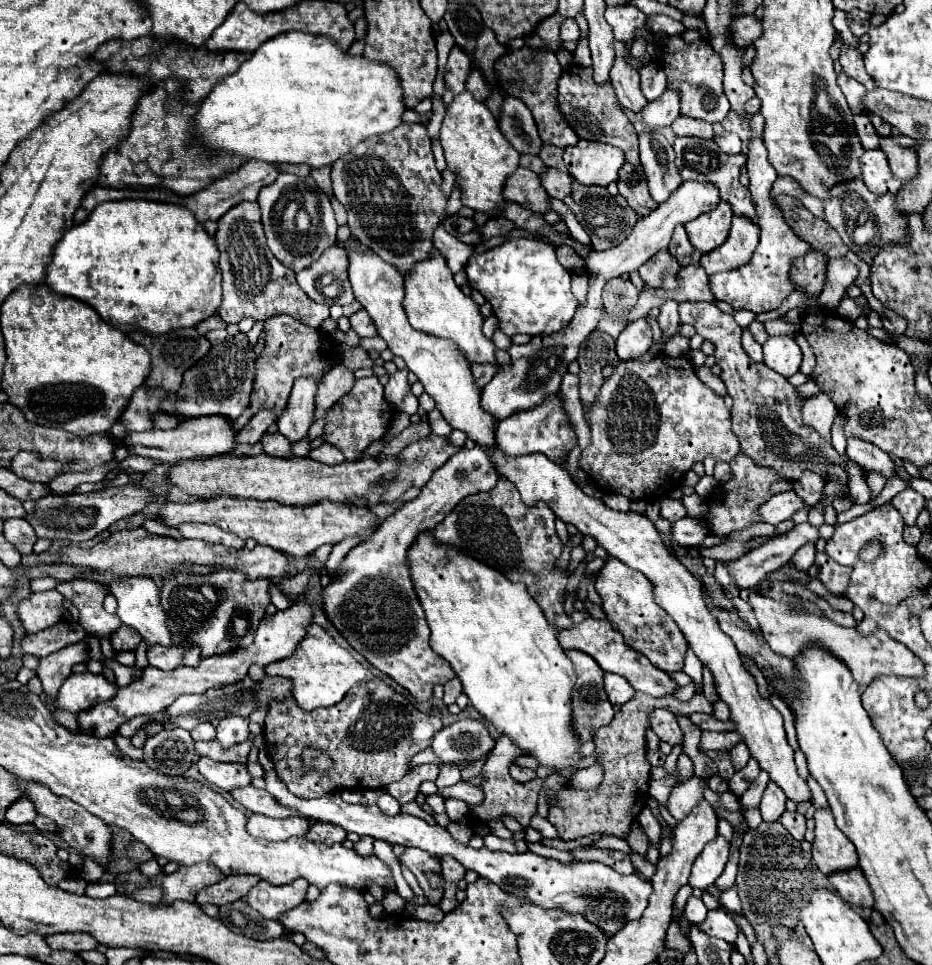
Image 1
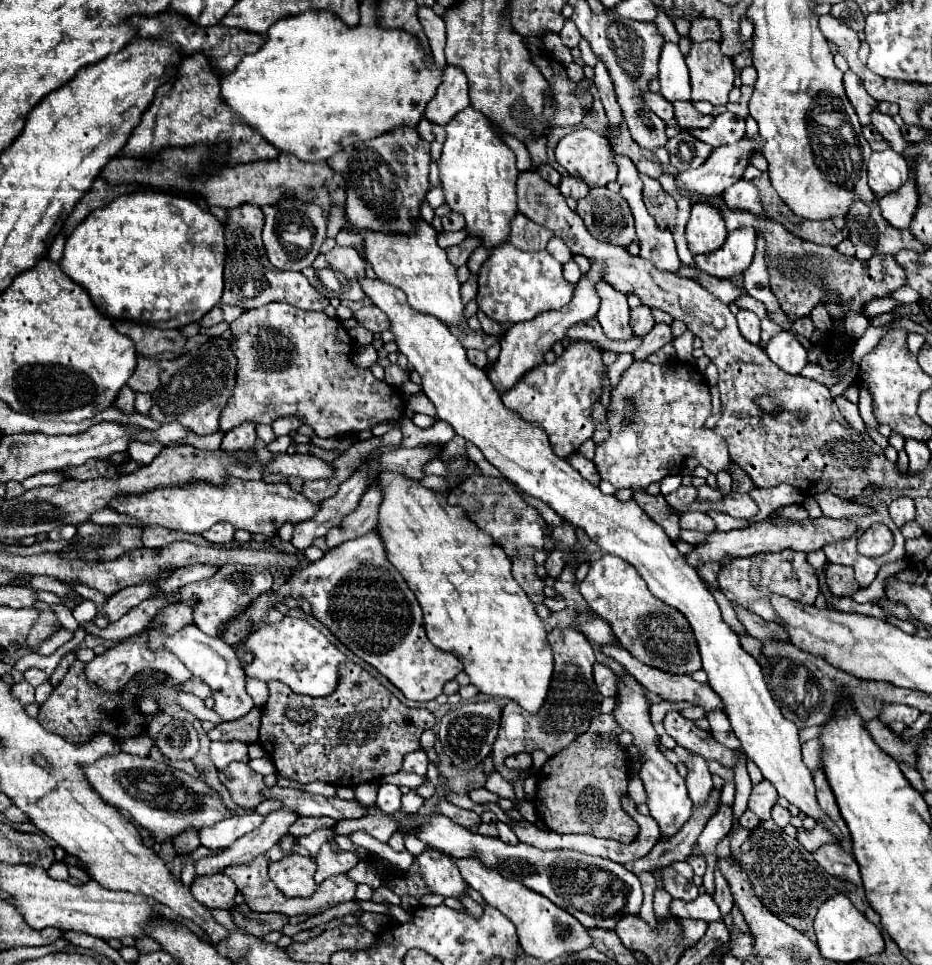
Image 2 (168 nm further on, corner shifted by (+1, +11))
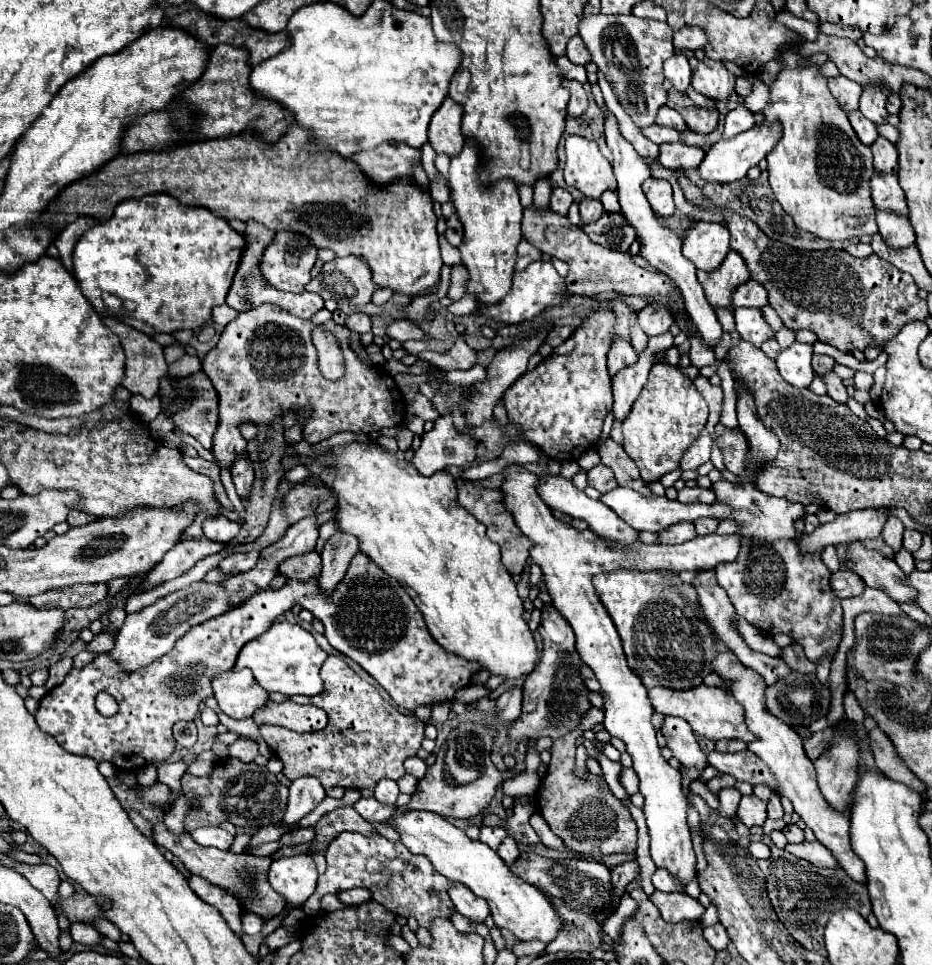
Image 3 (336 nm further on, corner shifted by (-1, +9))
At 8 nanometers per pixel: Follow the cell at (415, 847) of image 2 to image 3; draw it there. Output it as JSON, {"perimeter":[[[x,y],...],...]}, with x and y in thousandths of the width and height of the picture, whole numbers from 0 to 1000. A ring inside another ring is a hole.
{"perimeter":[[[439,840],[432,847],[426,847],[422,853],[430,863],[430,874],[445,886],[456,886],[465,898],[484,913],[501,917],[510,927],[518,930],[525,936],[529,954],[533,961],[546,963],[557,975],[583,975],[591,977],[602,963],[606,963],[604,952],[595,944],[589,932],[576,919],[568,917],[559,909],[550,907],[542,892],[520,874],[505,872],[495,859],[480,853],[469,842],[462,840]]]}

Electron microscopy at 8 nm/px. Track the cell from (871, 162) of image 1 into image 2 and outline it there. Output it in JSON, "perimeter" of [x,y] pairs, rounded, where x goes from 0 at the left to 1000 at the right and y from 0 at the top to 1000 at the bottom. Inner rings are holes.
{"perimeter":[[[958,154],[937,159],[930,177],[932,177],[932,194],[943,206],[950,204],[952,200],[965,198],[975,183],[973,167]]]}

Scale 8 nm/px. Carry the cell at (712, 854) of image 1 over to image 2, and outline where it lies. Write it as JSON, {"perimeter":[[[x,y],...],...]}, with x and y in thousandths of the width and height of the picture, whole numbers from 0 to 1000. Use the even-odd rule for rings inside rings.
{"perimeter":[[[774,834],[771,840],[759,851],[754,863],[750,865],[750,878],[754,882],[754,886],[765,884],[767,876],[780,867],[780,863],[786,857],[786,847],[784,847],[784,834]]]}

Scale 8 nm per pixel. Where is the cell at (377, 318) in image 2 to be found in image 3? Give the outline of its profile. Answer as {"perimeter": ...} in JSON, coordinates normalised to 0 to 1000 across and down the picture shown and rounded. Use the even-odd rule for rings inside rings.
{"perimeter":[[[428,331],[428,333],[422,333],[415,337],[415,347],[420,351],[426,351],[426,353],[439,353],[439,351],[460,351],[447,337],[443,335],[435,335],[435,331]]]}

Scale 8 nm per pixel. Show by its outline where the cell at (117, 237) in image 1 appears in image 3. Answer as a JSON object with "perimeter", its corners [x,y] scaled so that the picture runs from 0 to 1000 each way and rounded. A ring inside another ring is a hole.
{"perimeter":[[[158,202],[128,210],[121,225],[89,241],[78,260],[78,285],[108,328],[126,328],[158,347],[216,341],[226,331],[226,320],[239,316],[250,291],[263,248],[224,217],[201,215],[183,202]],[[147,316],[143,322],[141,318]]]}

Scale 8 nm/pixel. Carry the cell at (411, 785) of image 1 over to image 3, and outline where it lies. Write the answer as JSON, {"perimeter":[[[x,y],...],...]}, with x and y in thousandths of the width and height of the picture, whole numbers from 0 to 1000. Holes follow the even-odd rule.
{"perimeter":[[[441,784],[441,787],[435,789],[435,797],[437,797],[437,801],[441,801],[443,805],[454,807],[456,801],[458,801],[458,791],[456,791],[454,787],[450,787],[450,784]]]}

